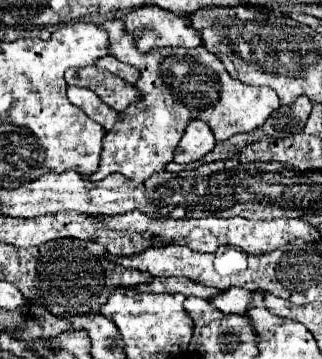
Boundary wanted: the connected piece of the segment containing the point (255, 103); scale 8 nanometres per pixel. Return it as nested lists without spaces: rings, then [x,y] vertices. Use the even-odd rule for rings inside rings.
[[[107,20],[101,24],[101,28],[109,32],[109,54],[139,68],[141,80],[135,84],[139,92],[137,102],[131,102],[127,110],[119,114],[115,126],[105,134],[95,178],[105,178],[119,172],[135,182],[143,182],[151,174],[163,172],[173,160],[185,126],[193,118],[205,118],[213,136],[217,140],[227,140],[233,134],[251,132],[263,126],[267,116],[279,108],[279,98],[273,88],[249,86],[231,78],[223,62],[203,46],[183,50],[179,54],[165,54],[165,48],[141,54],[135,48],[135,40],[123,30],[121,20]]]

